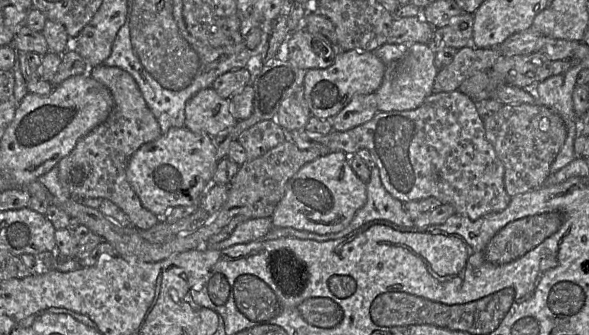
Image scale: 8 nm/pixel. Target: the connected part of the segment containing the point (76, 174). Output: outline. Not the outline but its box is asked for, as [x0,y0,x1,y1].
[59,65,162,230]

